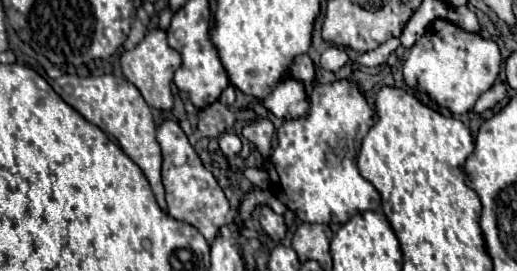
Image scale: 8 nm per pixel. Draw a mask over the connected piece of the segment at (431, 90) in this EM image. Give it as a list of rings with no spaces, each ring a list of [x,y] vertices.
[[[437,19],[411,47],[403,65],[403,81],[413,89],[415,77],[415,89],[429,95],[439,107],[449,109],[453,115],[461,115],[469,113],[477,97],[495,83],[499,69],[501,51],[493,39],[487,39],[481,33],[469,33],[447,19]]]

